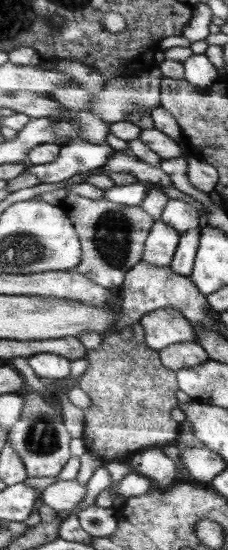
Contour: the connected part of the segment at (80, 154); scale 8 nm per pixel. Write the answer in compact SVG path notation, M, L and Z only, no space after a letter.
M73 140L60 146L60 155L51 163L33 165L28 163L26 170L40 179L40 183L59 183L78 173L85 173L105 165L117 149L103 144L93 144L83 140Z

